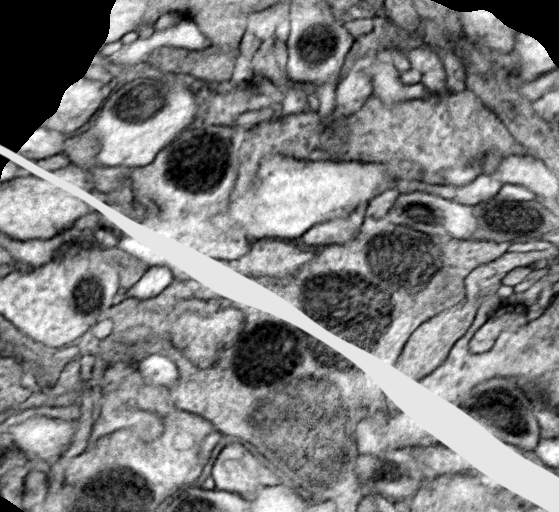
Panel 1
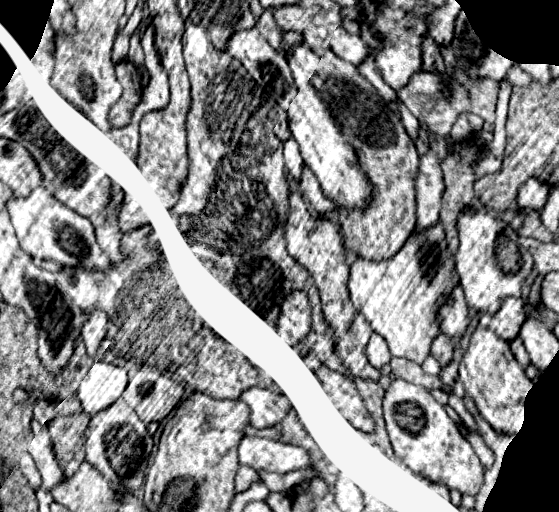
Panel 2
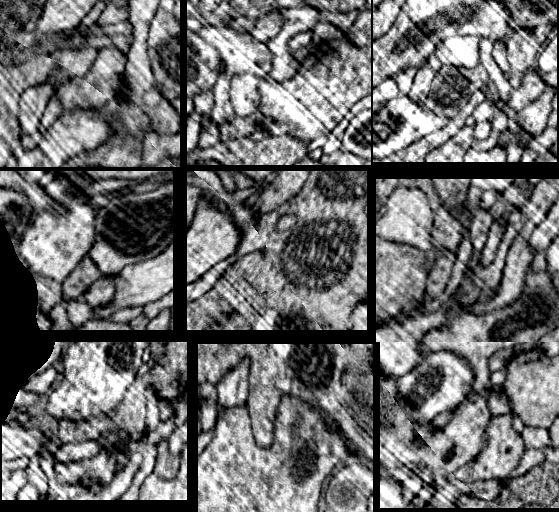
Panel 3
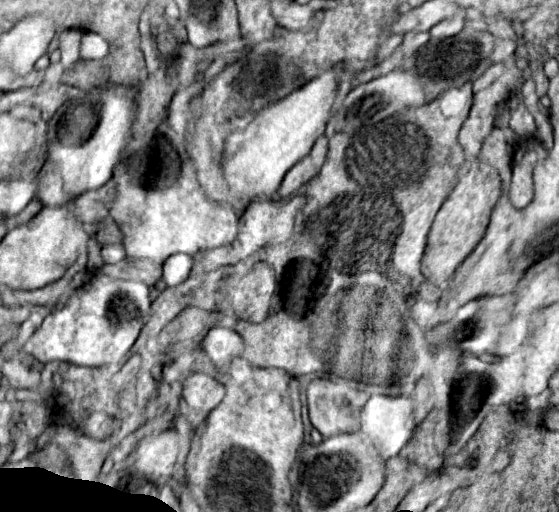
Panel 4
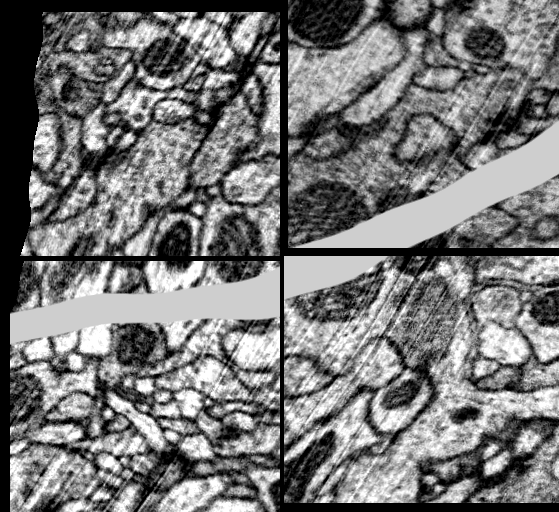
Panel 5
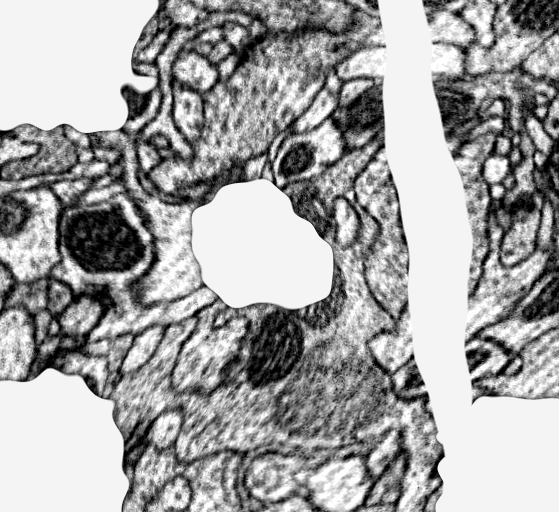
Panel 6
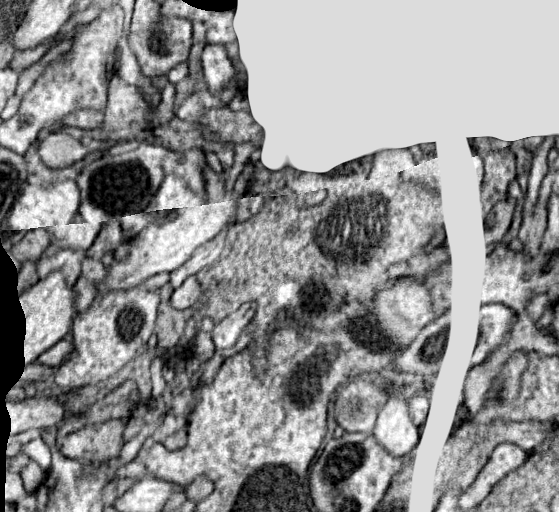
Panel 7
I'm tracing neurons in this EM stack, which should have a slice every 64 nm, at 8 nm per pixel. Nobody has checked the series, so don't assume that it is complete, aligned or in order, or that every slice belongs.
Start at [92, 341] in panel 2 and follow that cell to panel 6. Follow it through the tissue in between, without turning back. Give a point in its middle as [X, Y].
[380, 457]

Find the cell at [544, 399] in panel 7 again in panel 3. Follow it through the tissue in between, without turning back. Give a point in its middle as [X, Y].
[500, 459]

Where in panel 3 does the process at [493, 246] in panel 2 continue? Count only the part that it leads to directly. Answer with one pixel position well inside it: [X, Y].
[51, 248]

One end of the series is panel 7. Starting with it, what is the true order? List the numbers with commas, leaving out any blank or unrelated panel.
7, 3, 5, 6, 1, 4, 2

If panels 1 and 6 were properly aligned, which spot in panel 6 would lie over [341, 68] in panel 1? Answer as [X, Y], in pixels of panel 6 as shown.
[163, 96]

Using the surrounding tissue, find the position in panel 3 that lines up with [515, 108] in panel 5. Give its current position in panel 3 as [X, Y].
[169, 401]

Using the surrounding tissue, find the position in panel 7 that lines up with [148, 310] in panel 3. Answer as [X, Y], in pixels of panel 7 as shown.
[173, 278]

